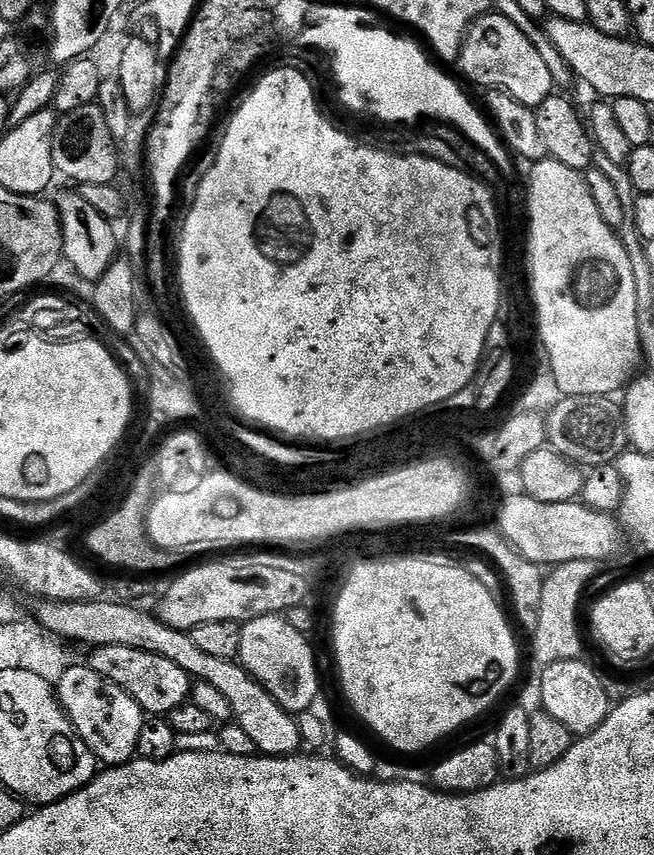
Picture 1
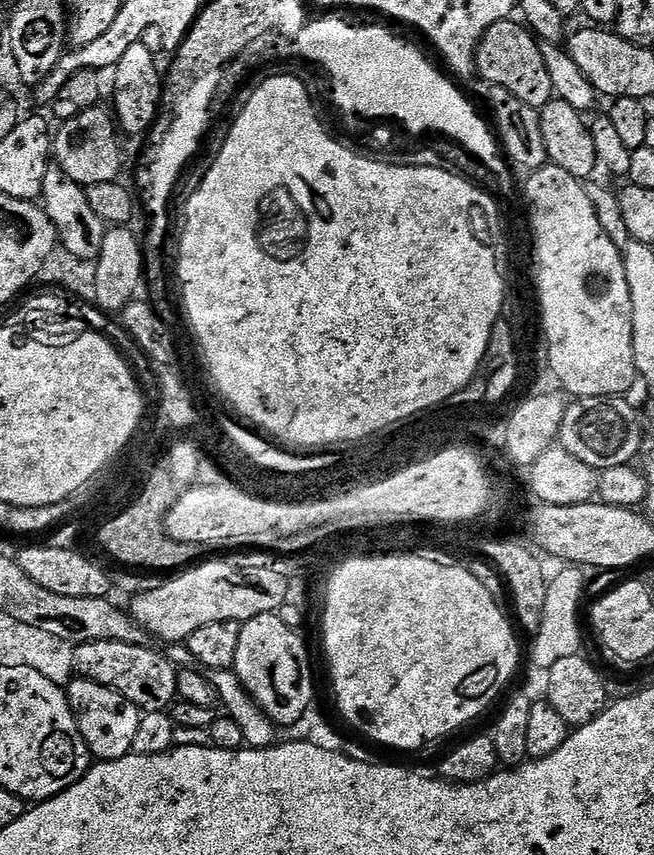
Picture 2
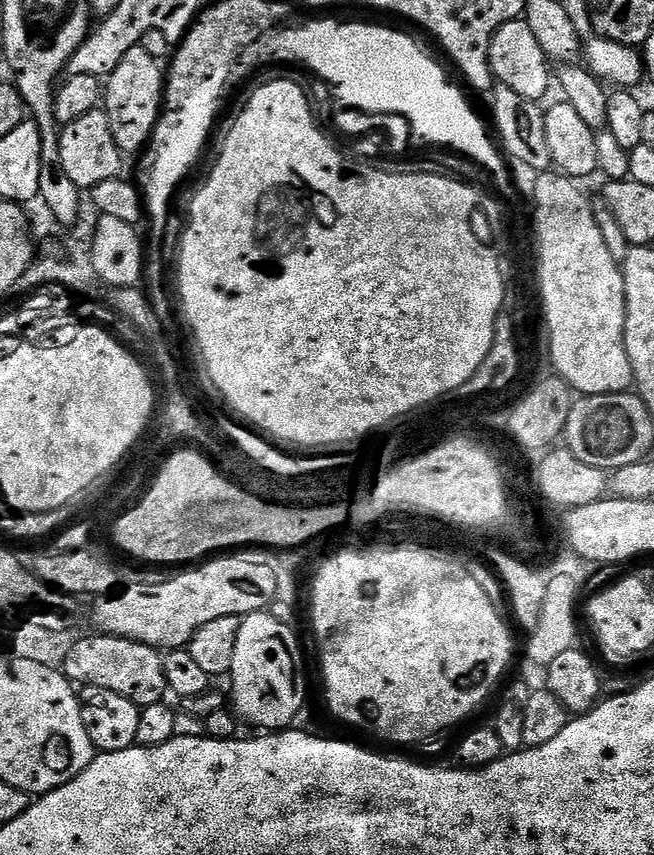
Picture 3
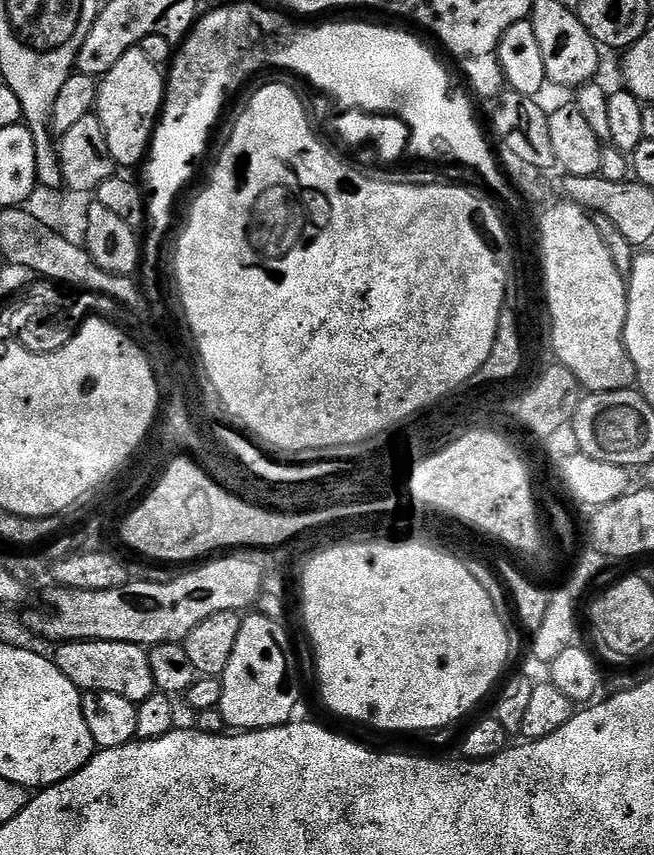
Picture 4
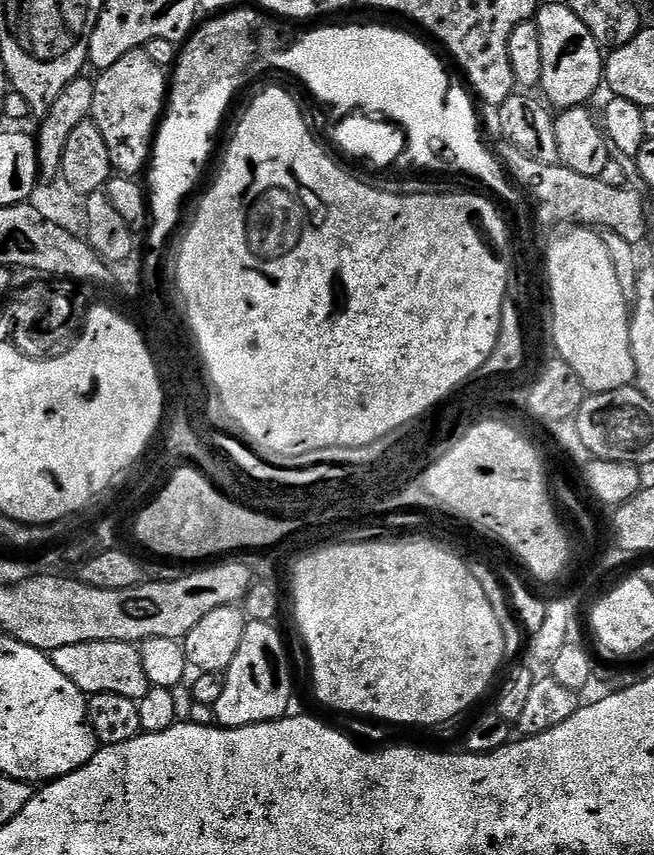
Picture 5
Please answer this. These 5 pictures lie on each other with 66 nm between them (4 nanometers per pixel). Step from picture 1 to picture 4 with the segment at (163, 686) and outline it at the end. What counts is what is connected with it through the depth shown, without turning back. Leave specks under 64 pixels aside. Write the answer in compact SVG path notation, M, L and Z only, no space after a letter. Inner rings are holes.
M69 640L61 643L54 655L54 662L81 693L105 692L118 694L131 704L140 704L157 691L154 674L150 670L149 649L130 642L106 642L105 640Z

